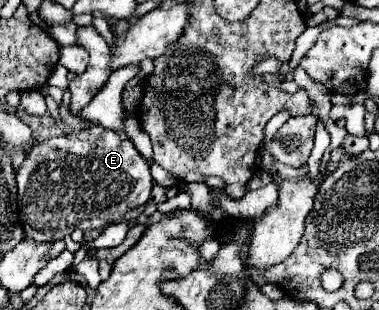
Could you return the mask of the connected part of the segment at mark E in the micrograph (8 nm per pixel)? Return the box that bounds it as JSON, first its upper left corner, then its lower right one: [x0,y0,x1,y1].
[16,125,154,241]

